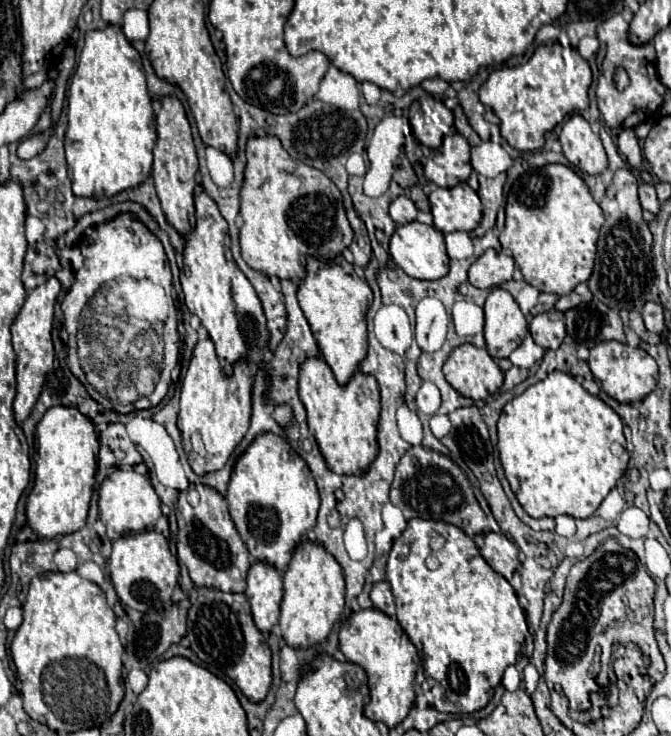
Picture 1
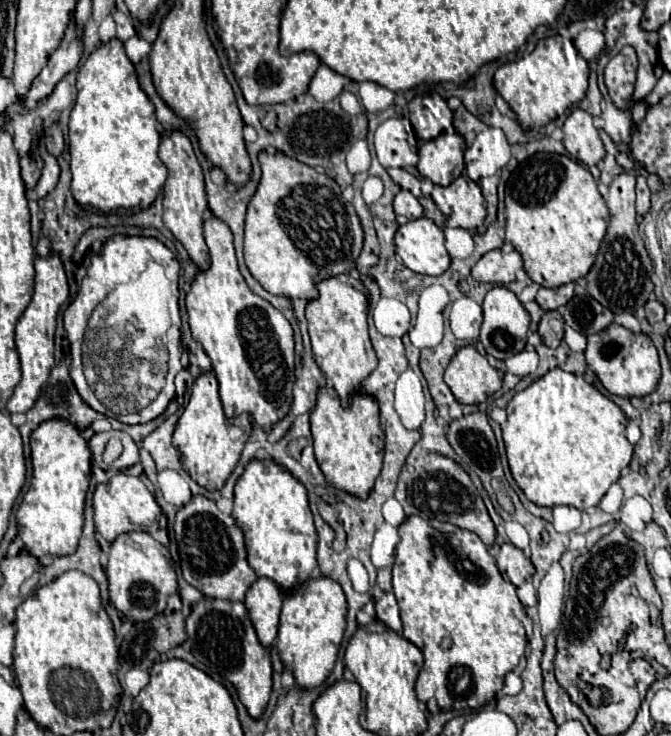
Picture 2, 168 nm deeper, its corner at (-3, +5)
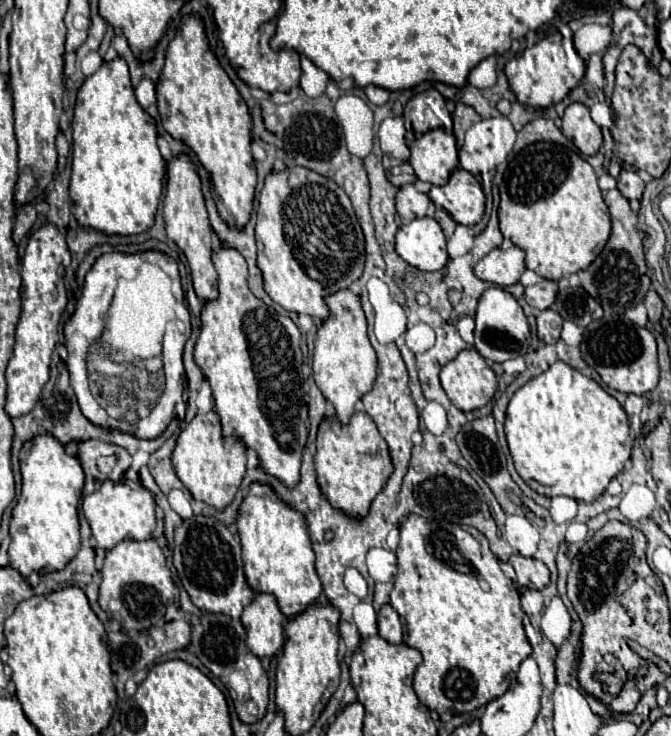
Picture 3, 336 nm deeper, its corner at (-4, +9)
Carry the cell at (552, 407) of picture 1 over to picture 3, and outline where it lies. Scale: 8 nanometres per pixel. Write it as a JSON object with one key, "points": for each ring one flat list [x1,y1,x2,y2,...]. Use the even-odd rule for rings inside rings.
{"points":[[561,360,551,364,549,370,541,376,531,378,513,394,507,406,505,434,511,458,515,462,515,470,531,490,547,498,569,496,579,502,593,502,605,492,611,478,615,478,623,470,633,446,627,414,621,404,611,394,607,394,595,380,583,376,579,370,571,368]]}

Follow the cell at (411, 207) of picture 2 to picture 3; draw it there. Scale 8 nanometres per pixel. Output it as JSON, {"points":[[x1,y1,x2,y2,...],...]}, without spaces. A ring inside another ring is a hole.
{"points":[[413,184,401,186,397,192,397,198,395,198,395,206,397,206,397,212,403,222,423,218,427,214,429,204,431,204,429,196,417,192]]}

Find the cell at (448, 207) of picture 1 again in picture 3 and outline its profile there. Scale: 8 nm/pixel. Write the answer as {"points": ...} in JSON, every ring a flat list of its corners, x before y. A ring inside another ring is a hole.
{"points":[[457,168,445,186,433,186,429,198,463,226,475,226,485,212,483,188,475,176,463,168]]}

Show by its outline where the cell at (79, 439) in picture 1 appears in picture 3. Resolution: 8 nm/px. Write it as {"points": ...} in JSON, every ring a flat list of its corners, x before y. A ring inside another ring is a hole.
{"points":[[39,434,27,440,19,454,23,492,13,508,11,518,11,546,9,546,9,566,17,568,23,576,33,570,45,568,47,572,61,570,79,550,79,500,83,492,85,472,77,456,65,452,61,444,51,434]]}

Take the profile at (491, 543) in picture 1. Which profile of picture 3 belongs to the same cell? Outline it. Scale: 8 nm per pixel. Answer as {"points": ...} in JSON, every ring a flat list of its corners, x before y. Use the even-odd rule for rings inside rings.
{"points":[[513,554,509,558,509,564,515,568,517,574,517,582,525,588,535,588,541,590,547,586,549,582,549,570,543,562,535,560,535,558,525,558,521,554]]}

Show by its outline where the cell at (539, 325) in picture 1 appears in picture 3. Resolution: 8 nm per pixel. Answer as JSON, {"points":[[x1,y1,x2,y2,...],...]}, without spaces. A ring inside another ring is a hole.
{"points":[[543,310,537,316,537,334,545,344,555,344,559,340,563,318,555,310]]}

